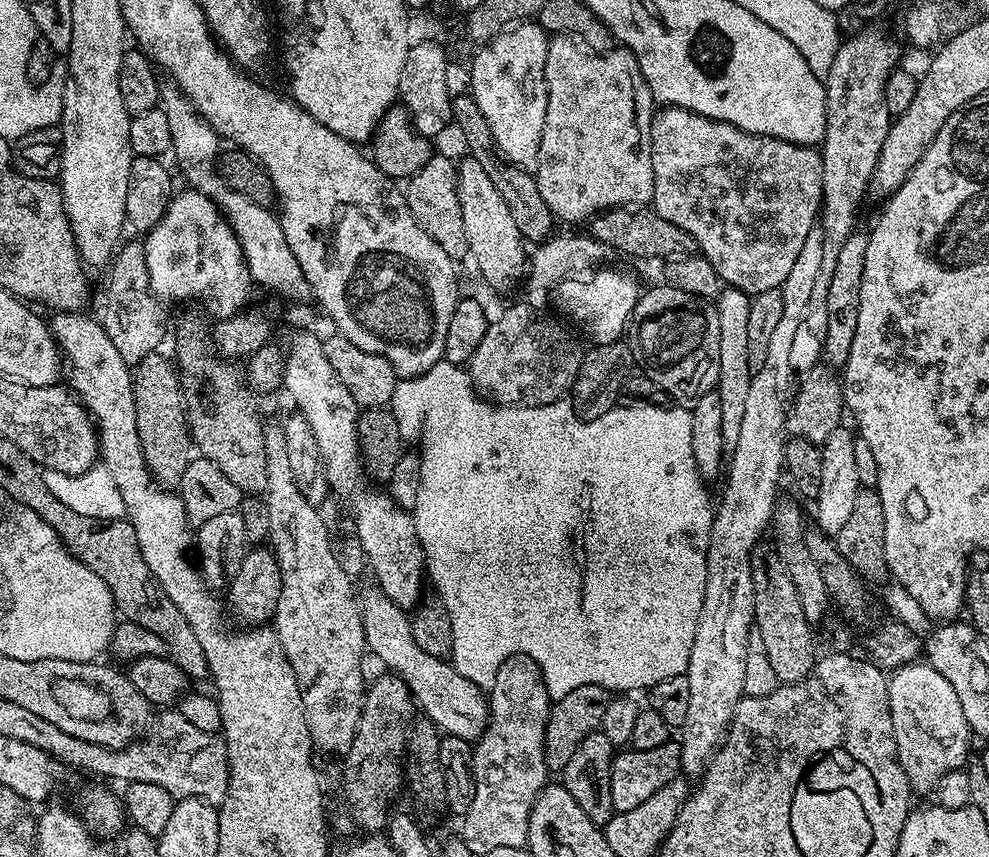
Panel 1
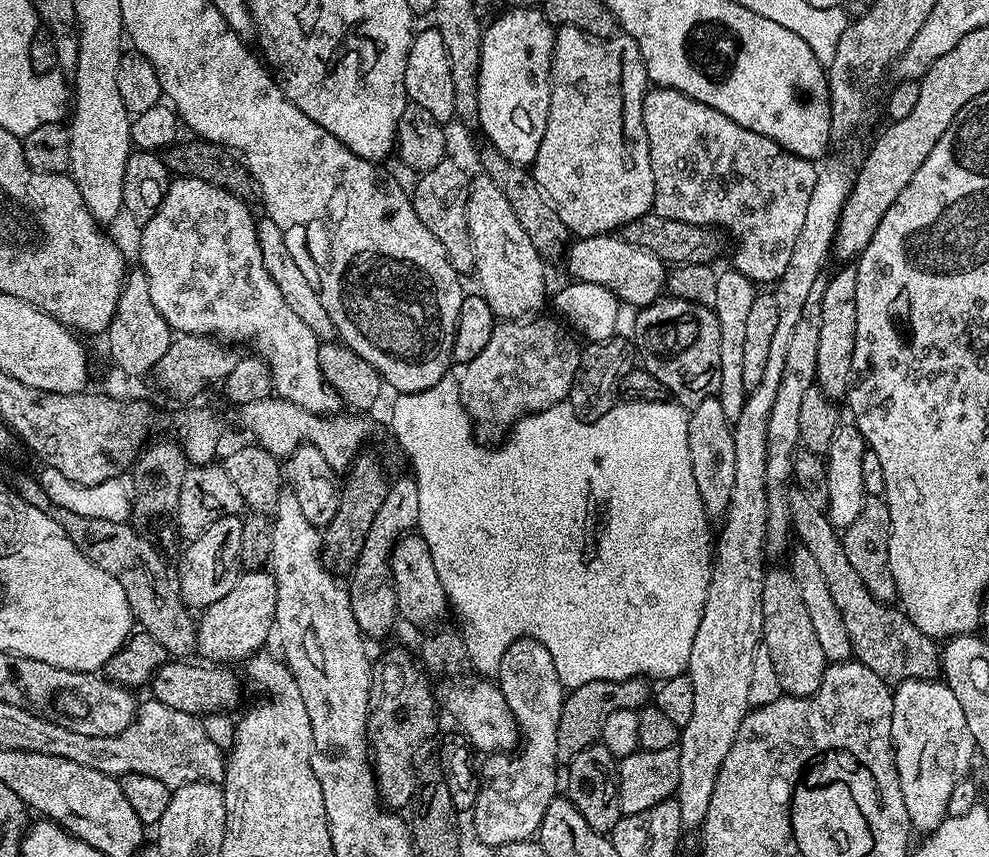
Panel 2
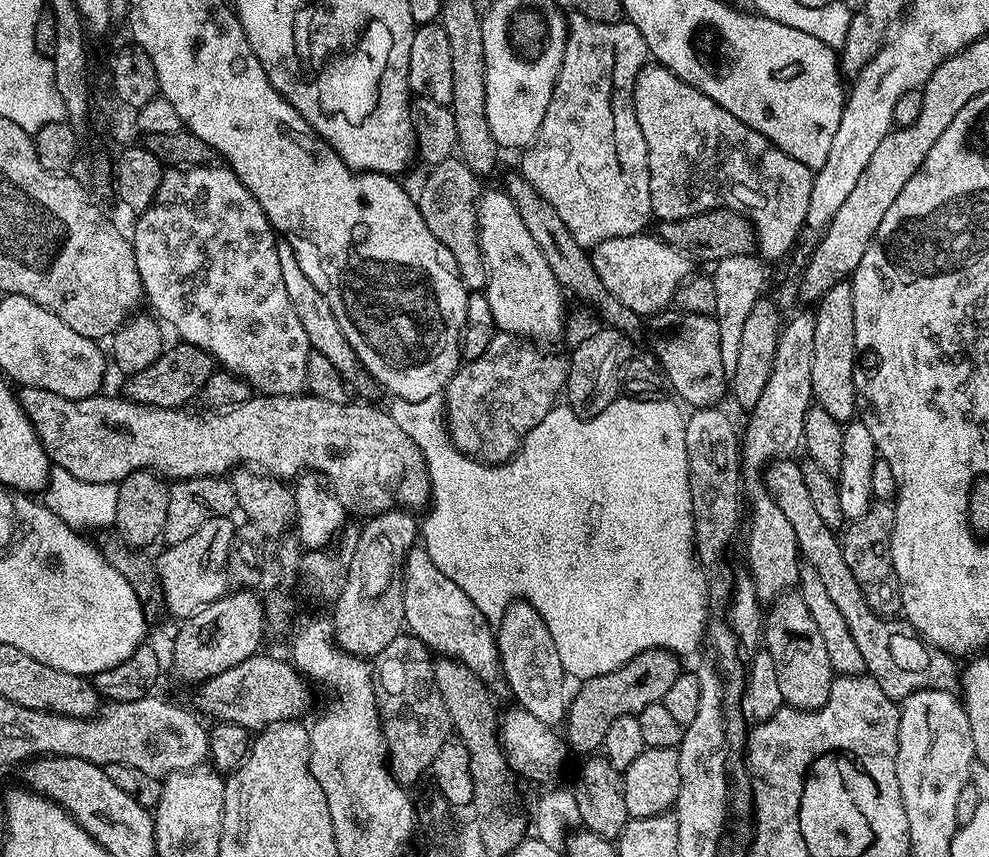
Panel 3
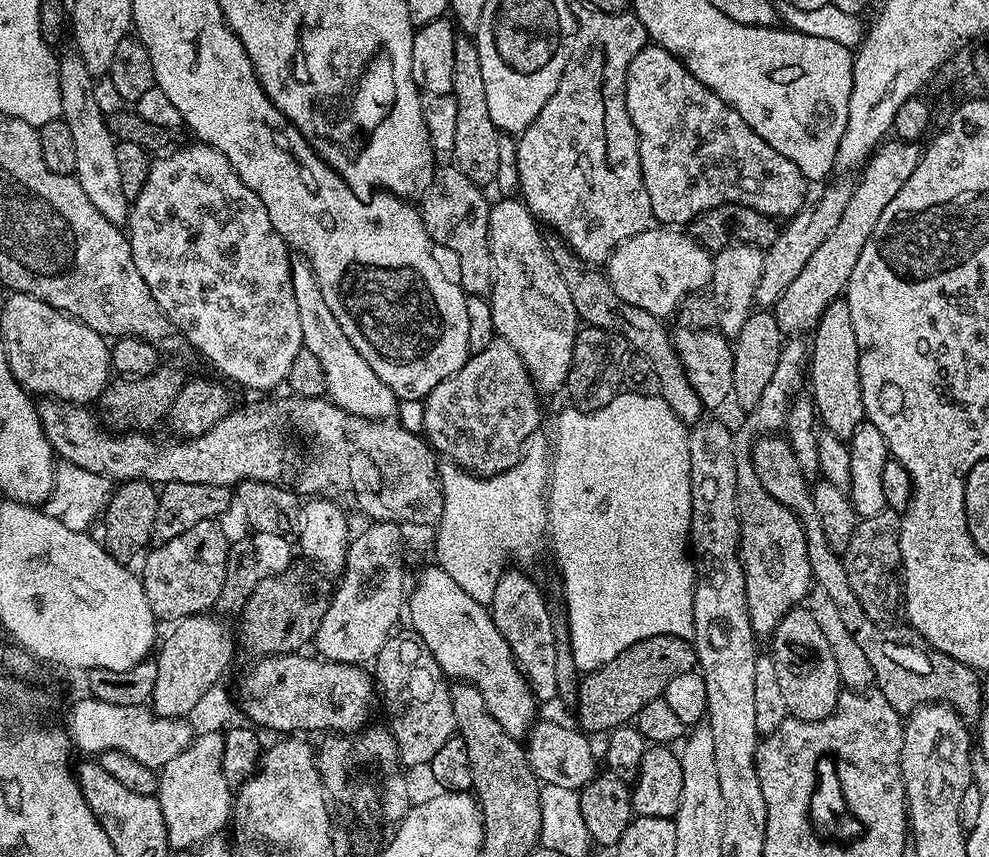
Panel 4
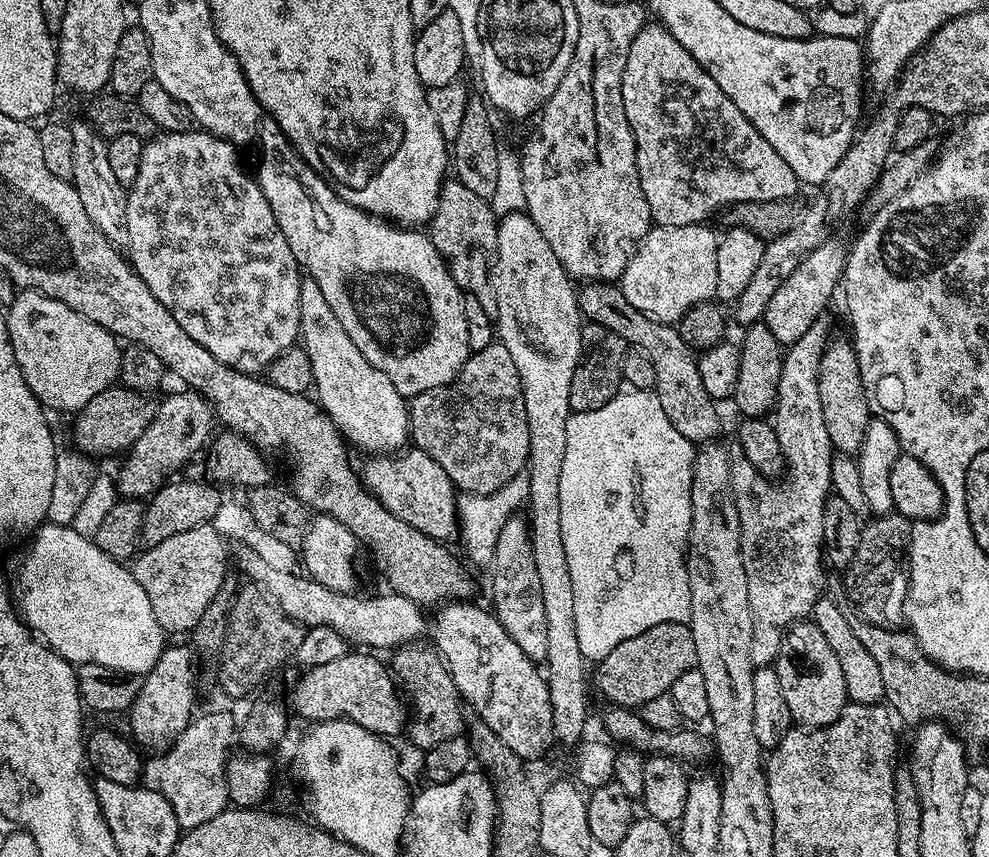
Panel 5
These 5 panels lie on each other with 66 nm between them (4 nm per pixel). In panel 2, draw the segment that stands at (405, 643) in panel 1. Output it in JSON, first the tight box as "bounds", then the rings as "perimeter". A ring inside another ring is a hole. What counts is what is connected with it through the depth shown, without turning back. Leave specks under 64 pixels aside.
{"bounds":[438,678,518,754],"perimeter":[[[452,678],[438,688],[438,696],[442,701],[442,708],[456,719],[458,727],[464,731],[463,739],[473,749],[481,748],[487,754],[496,754],[501,750],[512,750],[518,744],[518,729],[516,719],[506,706],[506,698],[502,694],[499,683],[490,681],[488,678]],[[444,699],[444,700],[443,700]],[[476,747],[476,748],[475,748]],[[513,747],[513,748],[512,748]]]}

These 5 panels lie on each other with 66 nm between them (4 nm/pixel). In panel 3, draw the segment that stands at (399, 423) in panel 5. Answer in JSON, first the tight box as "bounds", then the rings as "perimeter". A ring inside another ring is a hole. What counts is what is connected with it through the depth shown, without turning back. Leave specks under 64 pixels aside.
{"bounds":[276,238,358,378],"perimeter":[[[288,238],[276,241],[278,262],[282,264],[282,282],[286,282],[286,294],[290,294],[290,306],[294,306],[294,314],[298,314],[298,322],[302,322],[302,330],[306,330],[308,347],[318,354],[326,354],[330,362],[340,372],[341,376],[351,378],[358,372],[358,361],[350,342],[346,342],[346,334],[342,334],[342,326],[338,326],[338,318],[334,318],[334,310],[330,310],[330,302],[322,291],[321,285],[316,284],[304,273],[296,252]]]}

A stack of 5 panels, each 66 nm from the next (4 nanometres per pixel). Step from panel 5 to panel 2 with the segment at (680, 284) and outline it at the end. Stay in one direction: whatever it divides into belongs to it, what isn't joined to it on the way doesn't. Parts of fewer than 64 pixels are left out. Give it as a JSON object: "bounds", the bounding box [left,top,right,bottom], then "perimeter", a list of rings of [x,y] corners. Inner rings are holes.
{"bounds":[566,234,666,310],"perimeter":[[[605,234],[603,236],[581,236],[579,238],[573,239],[571,243],[569,243],[566,249],[566,261],[568,260],[568,272],[569,277],[575,278],[577,281],[585,280],[586,282],[590,282],[591,284],[601,284],[602,286],[606,286],[616,295],[617,301],[623,302],[624,300],[628,304],[633,304],[633,309],[639,310],[645,308],[647,304],[652,304],[654,301],[659,300],[662,293],[666,288],[666,264],[665,261],[659,260],[657,256],[654,255],[653,252],[647,252],[645,248],[639,248],[638,246],[634,246],[630,242],[626,242],[624,240],[623,235],[620,234]]]}

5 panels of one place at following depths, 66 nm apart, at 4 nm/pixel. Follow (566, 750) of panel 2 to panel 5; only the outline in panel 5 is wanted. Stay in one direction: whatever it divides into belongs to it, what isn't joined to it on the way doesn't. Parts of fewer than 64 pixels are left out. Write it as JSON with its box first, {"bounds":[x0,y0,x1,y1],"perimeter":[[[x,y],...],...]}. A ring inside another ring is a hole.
{"bounds":[596,622,696,710],"perimeter":[[[666,622],[618,642],[596,665],[596,684],[621,708],[638,710],[650,698],[671,693],[674,681],[696,667],[692,629],[687,623]]]}

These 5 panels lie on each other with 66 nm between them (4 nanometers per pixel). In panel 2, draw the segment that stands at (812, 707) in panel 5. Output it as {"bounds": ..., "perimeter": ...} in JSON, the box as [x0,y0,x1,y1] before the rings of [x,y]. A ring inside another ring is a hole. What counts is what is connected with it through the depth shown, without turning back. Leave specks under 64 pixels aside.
{"bounds":[762,567,826,696],"perimeter":[[[769,567],[764,574],[762,586],[762,646],[774,658],[774,671],[778,673],[778,682],[789,696],[812,696],[822,678],[826,661],[822,654],[822,645],[814,635],[814,626],[810,623],[810,614],[802,603],[802,593],[788,572],[787,567]]]}

